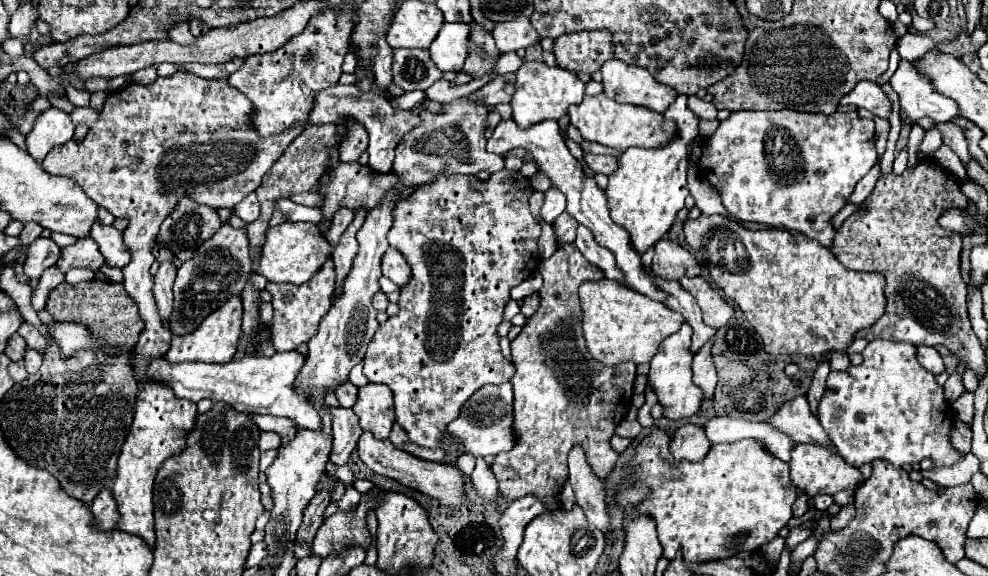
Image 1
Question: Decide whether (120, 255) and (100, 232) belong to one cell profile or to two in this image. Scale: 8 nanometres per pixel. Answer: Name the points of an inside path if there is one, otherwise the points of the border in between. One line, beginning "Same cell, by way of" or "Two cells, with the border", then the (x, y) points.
Same cell, by way of (116, 255)

